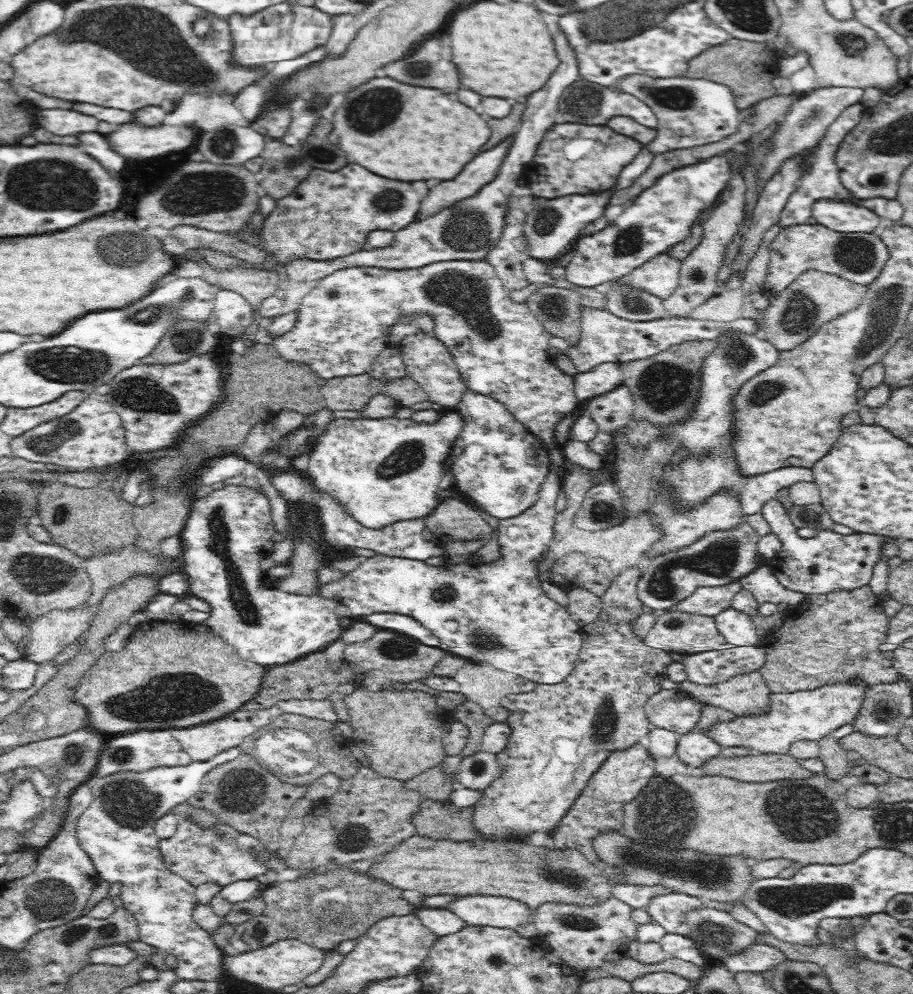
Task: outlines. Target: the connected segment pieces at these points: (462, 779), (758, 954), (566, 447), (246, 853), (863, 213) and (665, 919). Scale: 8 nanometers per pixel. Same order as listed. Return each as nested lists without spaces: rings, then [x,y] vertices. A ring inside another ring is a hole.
[[[482,750],[473,756],[462,758],[456,775],[459,787],[483,791],[500,773],[497,756]]]
[[[753,944],[733,955],[720,959],[730,972],[764,972],[775,964],[788,962],[783,952],[769,944]]]
[[[576,430],[576,440],[570,438],[560,446],[566,460],[572,461],[584,469],[601,468],[602,455],[597,454],[588,447],[588,440],[592,440],[592,430]]]
[[[193,818],[181,820],[179,828],[172,838],[160,839],[158,850],[161,852],[162,862],[165,864],[165,867],[170,872],[183,876],[195,887],[204,884],[204,882],[214,882],[214,884],[223,887],[237,880],[255,879],[260,874],[266,873],[273,852],[257,837],[238,832],[223,822],[212,826],[200,826]]]
[[[854,198],[852,203],[821,199],[813,205],[812,221],[834,232],[872,234],[879,226],[880,219],[870,209],[858,206]]]
[[[666,893],[648,901],[644,911],[664,928],[664,933],[688,937],[691,930],[685,914],[694,907],[702,907],[701,898],[684,893]]]

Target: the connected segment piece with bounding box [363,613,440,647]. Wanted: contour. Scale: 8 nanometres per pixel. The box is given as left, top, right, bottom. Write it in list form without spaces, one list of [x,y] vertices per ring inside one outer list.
[[[376,613],[364,618],[364,622],[370,622],[378,630],[394,631],[402,633],[420,641],[426,646],[438,647],[440,640],[436,638],[423,624],[417,622],[412,617],[394,613]]]

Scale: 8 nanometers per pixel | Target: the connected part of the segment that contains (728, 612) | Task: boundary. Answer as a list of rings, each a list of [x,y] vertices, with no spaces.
[[[730,606],[713,617],[724,639],[733,644],[734,647],[761,645],[762,640],[760,640],[755,628],[757,621],[751,616],[738,612]]]

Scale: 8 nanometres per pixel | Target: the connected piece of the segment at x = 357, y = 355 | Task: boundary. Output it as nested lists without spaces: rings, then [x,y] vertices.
[[[448,260],[412,269],[342,268],[320,279],[312,292],[302,298],[294,326],[271,344],[284,360],[296,366],[308,364],[324,380],[361,375],[368,372],[373,360],[389,346],[390,328],[408,314],[430,314],[434,318],[434,336],[453,356],[468,389],[507,405],[516,420],[548,450],[557,446],[557,424],[567,419],[580,401],[575,395],[575,379],[553,363],[555,351],[549,346],[552,335],[537,319],[536,313],[525,302],[510,299],[495,269],[485,260]]]

